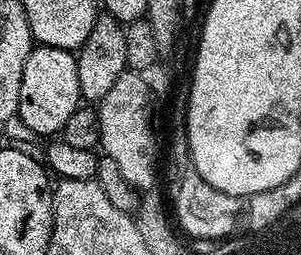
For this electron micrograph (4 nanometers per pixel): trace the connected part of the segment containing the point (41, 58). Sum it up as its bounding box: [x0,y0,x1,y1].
[16,45,82,136]

